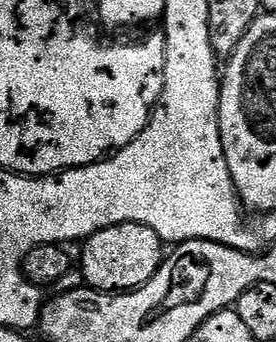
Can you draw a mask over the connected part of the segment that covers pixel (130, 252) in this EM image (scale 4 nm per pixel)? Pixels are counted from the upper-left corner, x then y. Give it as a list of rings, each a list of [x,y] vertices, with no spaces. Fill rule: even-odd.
[[[120,223],[97,231],[84,240],[82,247],[85,248],[81,251],[81,259],[79,255],[79,268],[86,284],[95,291],[135,291],[147,281],[151,281],[151,277],[155,277],[163,262],[163,244],[155,229],[138,223]]]

